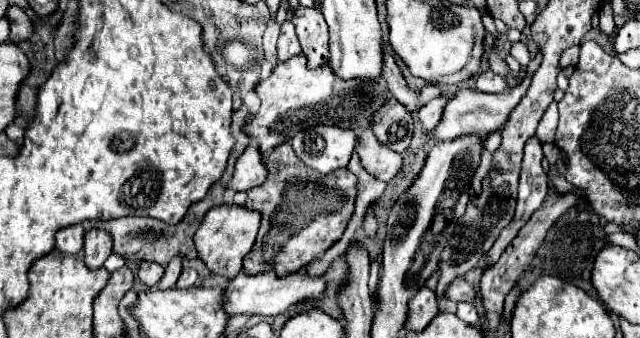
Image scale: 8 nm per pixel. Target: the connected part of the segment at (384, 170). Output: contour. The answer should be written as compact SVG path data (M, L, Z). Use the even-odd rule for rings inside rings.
M366 129L360 137L358 155L362 165L368 173L372 173L376 179L390 181L402 167L402 155L390 151L390 147L378 143L372 129Z

